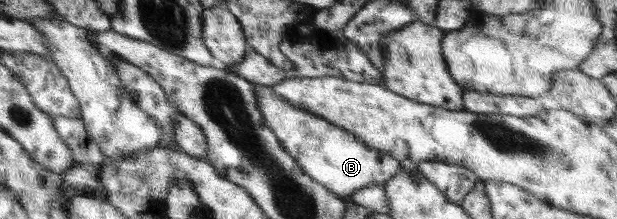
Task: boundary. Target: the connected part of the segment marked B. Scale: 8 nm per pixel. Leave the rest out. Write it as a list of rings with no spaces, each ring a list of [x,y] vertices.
[[[253,85],[256,106],[262,120],[278,137],[286,152],[302,167],[302,171],[316,183],[322,184],[332,195],[350,199],[352,195],[371,185],[385,185],[400,169],[400,161],[390,154],[380,153],[360,140],[348,129],[336,126],[321,116],[288,104],[284,98],[264,85]]]

